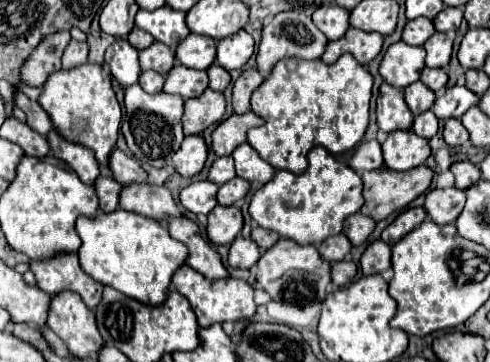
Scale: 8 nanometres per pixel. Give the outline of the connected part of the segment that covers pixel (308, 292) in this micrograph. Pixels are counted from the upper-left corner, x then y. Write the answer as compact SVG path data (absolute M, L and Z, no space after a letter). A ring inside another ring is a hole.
M279 239L269 251L265 251L261 255L261 259L257 263L257 283L273 299L305 307L305 305L313 305L313 303L325 299L325 295L327 295L325 287L331 283L329 269L331 269L331 265L325 263L325 259L321 259L321 255L317 253L315 245L299 245L299 243L293 243L291 239ZM291 269L297 271L297 277L293 277L295 281L287 281L287 285L283 285L279 281L279 277L283 277Z

